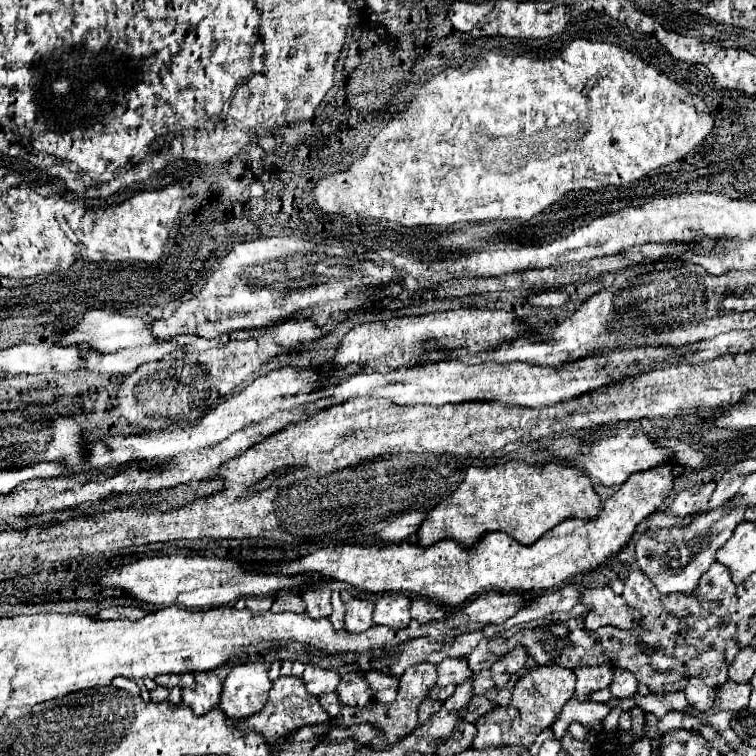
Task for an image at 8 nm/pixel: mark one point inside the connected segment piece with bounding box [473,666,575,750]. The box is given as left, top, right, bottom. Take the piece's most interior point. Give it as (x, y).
(539, 696)

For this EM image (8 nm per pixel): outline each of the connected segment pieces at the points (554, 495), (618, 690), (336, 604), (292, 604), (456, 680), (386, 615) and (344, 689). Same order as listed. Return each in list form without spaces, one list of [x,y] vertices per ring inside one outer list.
[[[513,460],[497,466],[471,466],[453,496],[429,510],[429,518],[419,530],[419,544],[431,546],[449,538],[463,548],[473,548],[487,532],[507,532],[519,544],[531,546],[547,530],[569,518],[595,520],[601,512],[599,502],[589,476],[573,466],[547,464],[535,468]]]
[[[615,668],[613,670],[613,682],[611,682],[609,690],[617,698],[629,698],[637,692],[637,680],[631,672],[627,672],[623,668]]]
[[[332,592],[331,603],[333,611],[331,616],[329,616],[329,620],[335,624],[335,628],[343,628],[343,626],[345,626],[345,622],[343,622],[343,618],[345,618],[345,608],[343,608],[343,602],[341,602],[340,592]]]
[[[279,594],[271,606],[273,612],[295,612],[295,614],[301,614],[305,612],[305,602],[301,600],[301,596],[297,594]]]
[[[451,658],[451,660],[443,660],[437,666],[439,672],[439,684],[447,686],[447,684],[463,684],[465,678],[471,676],[471,670],[467,666],[467,658]]]
[[[387,592],[385,596],[379,596],[379,600],[375,602],[373,620],[375,624],[389,626],[391,630],[403,630],[411,622],[409,608],[411,608],[411,600],[407,596]]]
[[[349,670],[337,686],[337,696],[345,706],[365,708],[373,700],[373,690],[361,670]]]

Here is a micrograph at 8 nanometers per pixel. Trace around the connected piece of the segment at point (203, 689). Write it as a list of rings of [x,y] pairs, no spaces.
[[[195,672],[195,680],[195,690],[183,690],[183,702],[189,704],[195,714],[201,716],[219,704],[223,684],[213,672]]]

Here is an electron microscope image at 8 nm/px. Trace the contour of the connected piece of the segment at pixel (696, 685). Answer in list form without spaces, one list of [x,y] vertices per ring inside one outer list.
[[[691,678],[685,688],[685,698],[693,708],[709,710],[715,702],[715,688],[703,684],[701,678]]]

